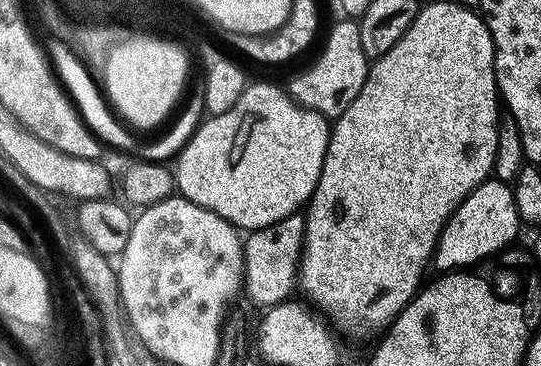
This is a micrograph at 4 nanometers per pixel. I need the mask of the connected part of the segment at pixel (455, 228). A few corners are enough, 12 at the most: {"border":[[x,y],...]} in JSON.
{"border":[[492,176],[452,212],[433,266],[470,268],[508,249],[521,223]]}

